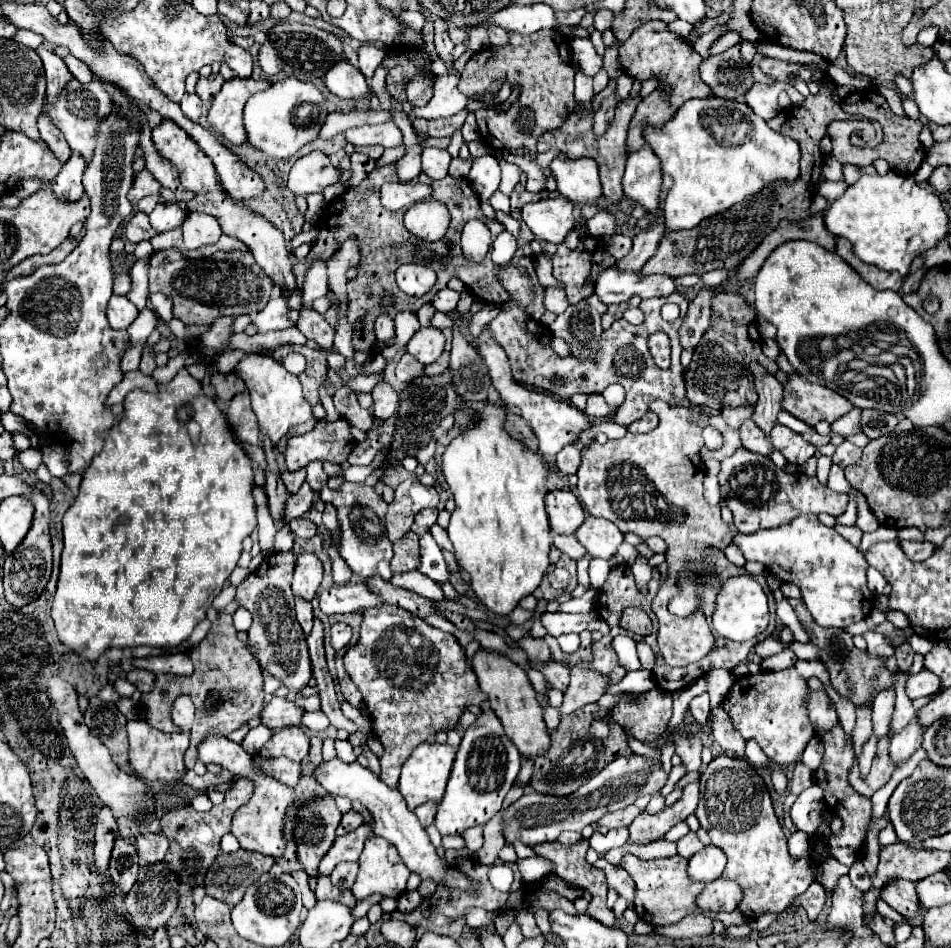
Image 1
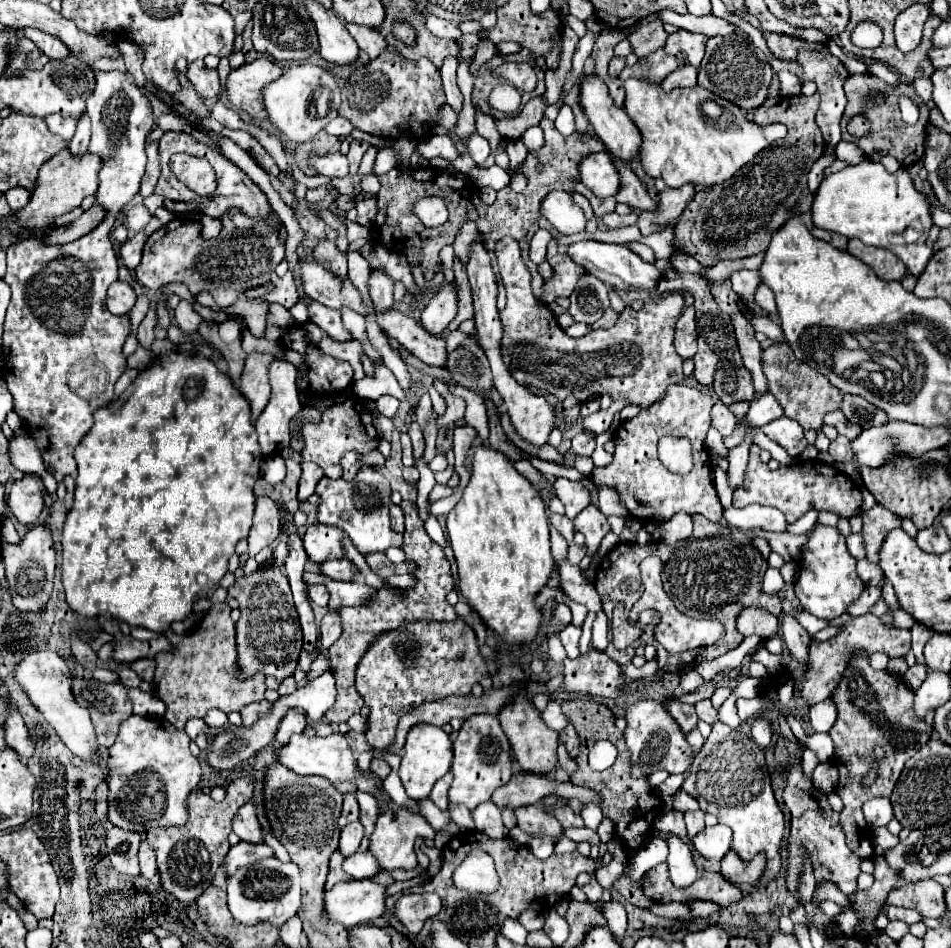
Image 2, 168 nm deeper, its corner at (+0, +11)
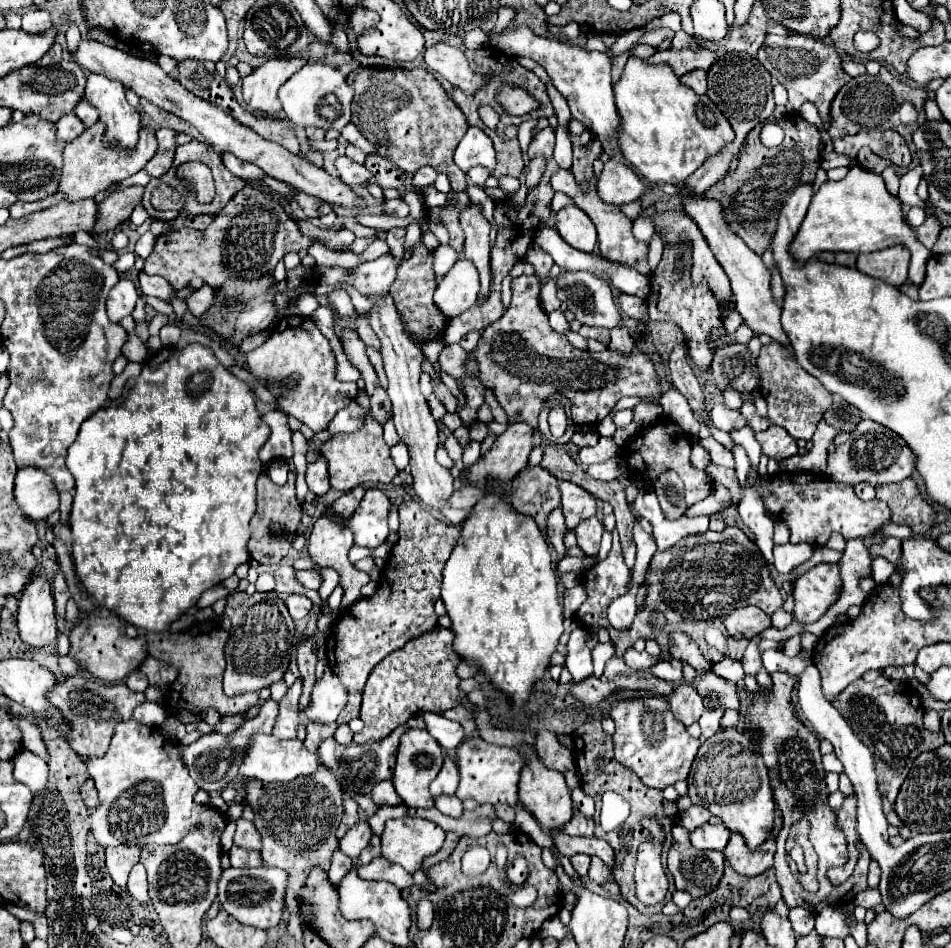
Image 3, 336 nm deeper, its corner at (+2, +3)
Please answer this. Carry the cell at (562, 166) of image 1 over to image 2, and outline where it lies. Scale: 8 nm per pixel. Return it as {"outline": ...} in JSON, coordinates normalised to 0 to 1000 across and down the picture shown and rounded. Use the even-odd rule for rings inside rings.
{"outline":[[[637,159],[614,166],[614,170],[610,172],[610,185],[612,185],[612,193],[618,199],[623,199],[623,204],[631,210],[644,208],[652,199],[652,182],[641,161]]]}

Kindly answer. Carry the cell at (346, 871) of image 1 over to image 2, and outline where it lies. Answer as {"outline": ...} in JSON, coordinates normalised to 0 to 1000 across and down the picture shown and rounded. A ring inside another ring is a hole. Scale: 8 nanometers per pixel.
{"outline":[[[374,898],[372,902],[364,904],[362,919],[368,925],[374,925],[374,927],[389,927],[389,925],[397,923],[402,919],[402,915],[397,912],[397,908],[393,908],[393,904],[391,904],[389,898],[385,898],[385,900]]]}

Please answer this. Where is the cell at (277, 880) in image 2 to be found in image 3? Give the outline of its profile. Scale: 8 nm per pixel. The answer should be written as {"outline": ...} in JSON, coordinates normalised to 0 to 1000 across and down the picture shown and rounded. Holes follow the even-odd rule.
{"outline":[[[271,915],[271,917],[240,917],[233,921],[229,931],[229,950],[233,957],[254,976],[265,976],[271,980],[290,978],[299,967],[299,948],[301,948],[303,921],[290,915]]]}

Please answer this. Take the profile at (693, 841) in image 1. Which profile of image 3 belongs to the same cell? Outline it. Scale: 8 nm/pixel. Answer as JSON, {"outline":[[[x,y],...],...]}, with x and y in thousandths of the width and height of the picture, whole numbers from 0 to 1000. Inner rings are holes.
{"outline":[[[728,849],[726,853],[721,853],[719,858],[713,858],[711,862],[711,868],[721,872],[723,877],[730,877],[730,874],[736,874],[738,870],[742,870],[747,864],[747,858],[740,853],[740,851],[734,851],[734,849]]]}

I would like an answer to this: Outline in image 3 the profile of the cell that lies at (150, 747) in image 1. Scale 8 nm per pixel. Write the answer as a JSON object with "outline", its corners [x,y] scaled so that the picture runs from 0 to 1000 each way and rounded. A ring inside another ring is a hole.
{"outline":[[[141,758],[122,765],[114,794],[105,801],[99,801],[99,799],[93,801],[90,807],[105,839],[105,849],[95,860],[95,877],[107,893],[114,893],[114,891],[151,893],[156,889],[185,891],[189,885],[193,885],[193,881],[200,874],[204,839],[210,830],[202,824],[189,799],[189,788],[181,784],[168,767],[149,765],[149,763],[143,763]]]}

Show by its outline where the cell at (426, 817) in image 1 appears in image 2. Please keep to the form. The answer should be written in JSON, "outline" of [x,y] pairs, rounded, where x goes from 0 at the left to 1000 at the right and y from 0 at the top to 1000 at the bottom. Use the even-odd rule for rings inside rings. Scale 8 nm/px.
{"outline":[[[471,813],[454,832],[452,836],[452,843],[465,853],[469,855],[471,853],[471,832],[473,832],[473,826],[475,826],[475,813]]]}

